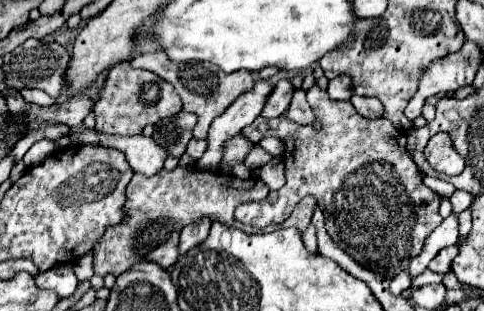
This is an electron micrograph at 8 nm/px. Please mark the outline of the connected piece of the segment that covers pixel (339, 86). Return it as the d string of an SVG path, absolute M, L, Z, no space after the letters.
M339 75L329 81L327 93L331 99L349 99L353 89L351 89L351 79L347 75Z

